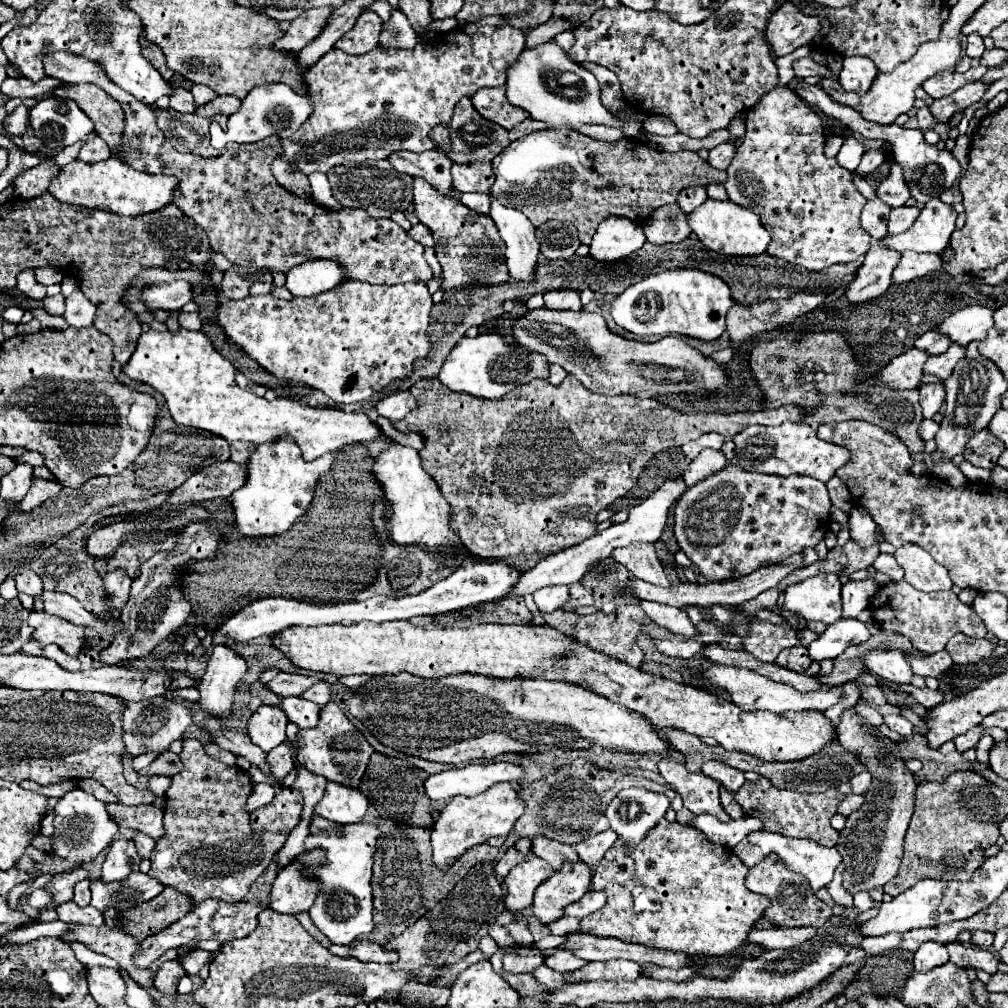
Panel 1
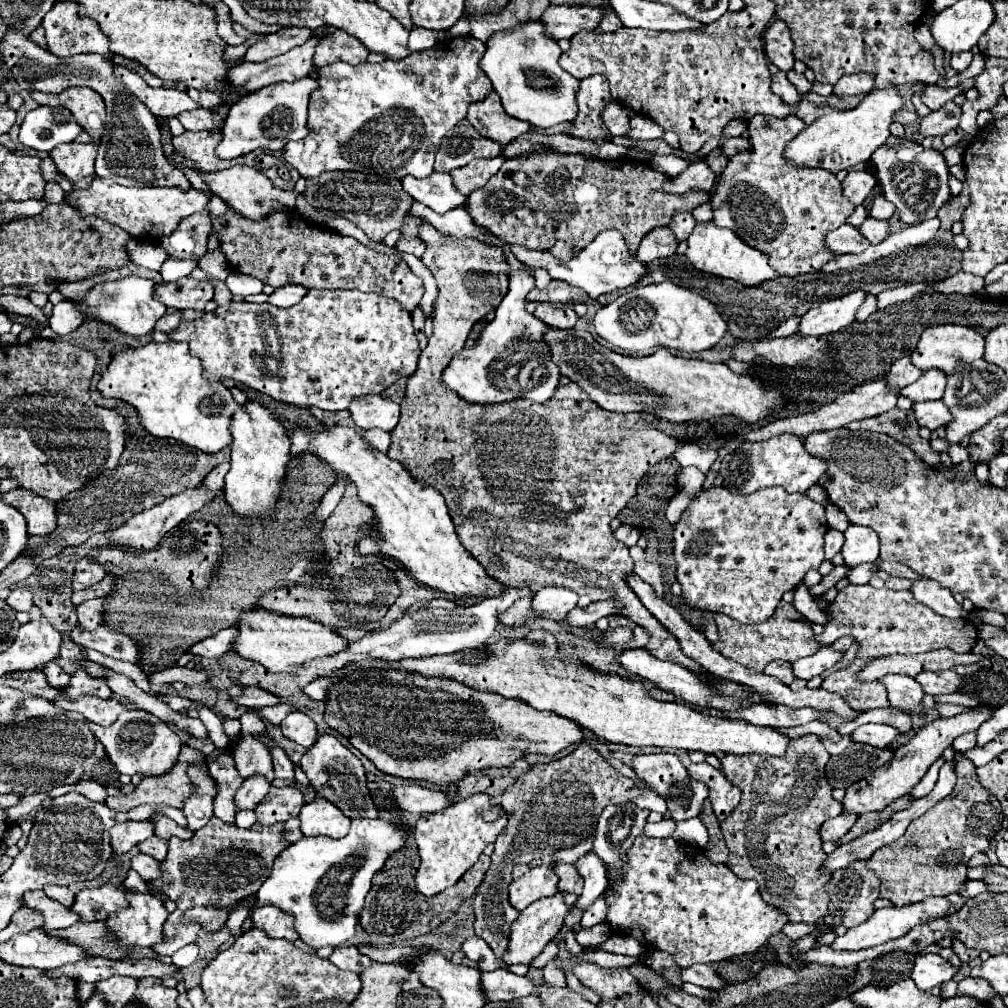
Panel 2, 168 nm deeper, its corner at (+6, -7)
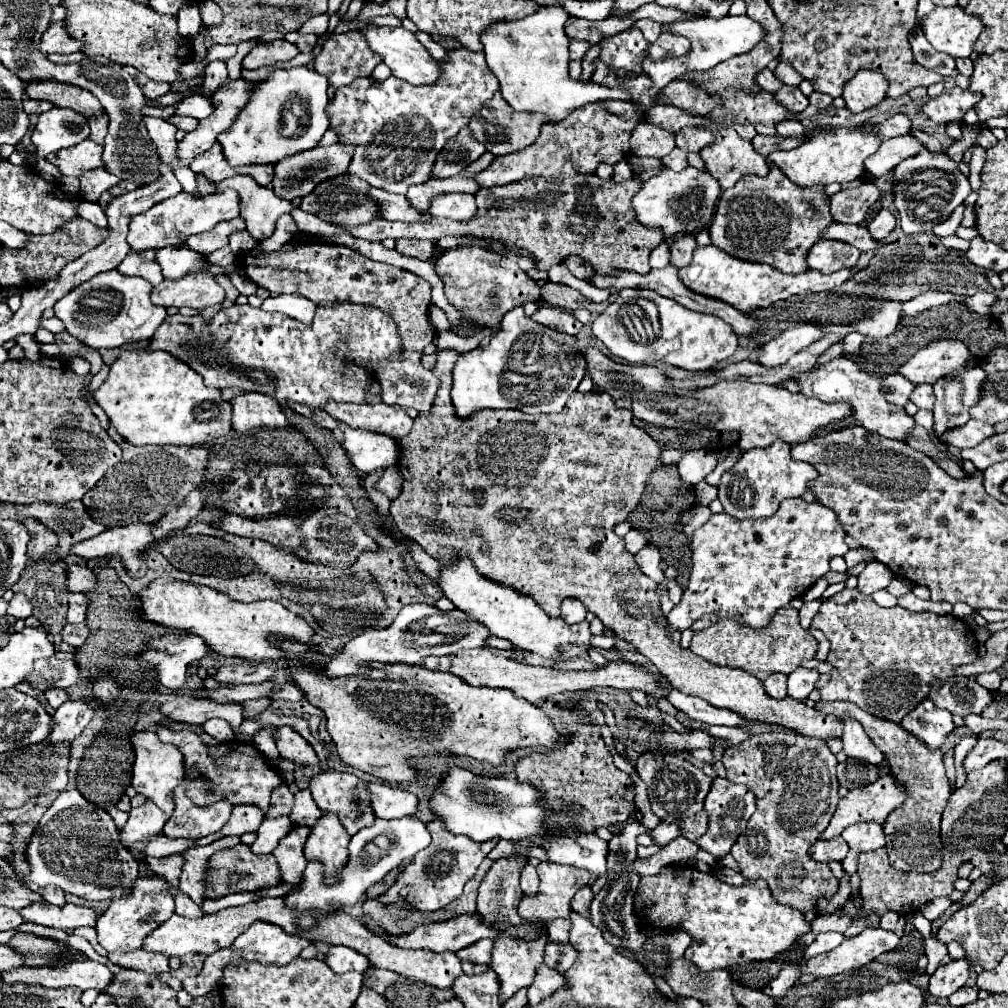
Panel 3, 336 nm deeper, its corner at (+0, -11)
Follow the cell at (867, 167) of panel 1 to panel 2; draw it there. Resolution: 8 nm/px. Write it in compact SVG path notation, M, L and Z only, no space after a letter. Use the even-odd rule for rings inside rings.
M849 171L847 177L843 179L843 195L853 203L861 205L871 189L875 187L875 175L871 171Z

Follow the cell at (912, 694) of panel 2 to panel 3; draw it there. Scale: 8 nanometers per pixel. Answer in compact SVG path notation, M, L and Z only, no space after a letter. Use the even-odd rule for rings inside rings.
M923 699L913 711L909 711L903 717L901 727L917 735L931 749L939 749L947 741L947 735L955 729L951 713L939 709L931 699Z

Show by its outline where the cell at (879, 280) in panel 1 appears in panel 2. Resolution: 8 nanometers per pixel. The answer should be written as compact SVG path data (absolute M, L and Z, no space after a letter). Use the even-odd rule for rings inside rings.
M853 291L845 297L839 297L835 301L825 301L813 309L809 309L801 321L797 335L801 337L811 337L811 335L831 335L847 327L849 323L855 321L855 313L859 305L865 299L865 291Z

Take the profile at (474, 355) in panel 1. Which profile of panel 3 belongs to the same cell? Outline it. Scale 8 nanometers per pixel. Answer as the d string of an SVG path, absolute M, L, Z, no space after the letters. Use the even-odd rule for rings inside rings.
M521 305L511 309L501 319L499 333L493 335L485 349L461 353L459 361L455 363L451 399L457 415L469 417L481 409L521 409L527 413L561 411L585 375L583 361L581 373L569 373L563 369L573 369L577 365L573 361L575 353L577 339L573 335L565 335L535 323L525 315Z

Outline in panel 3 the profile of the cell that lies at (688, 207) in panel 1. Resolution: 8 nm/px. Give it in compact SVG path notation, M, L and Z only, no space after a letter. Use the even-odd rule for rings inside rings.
M677 235L671 241L671 263L675 267L685 267L693 257L695 247L695 235Z

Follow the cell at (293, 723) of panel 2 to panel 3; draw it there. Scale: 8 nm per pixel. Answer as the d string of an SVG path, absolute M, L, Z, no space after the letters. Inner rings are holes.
M289 725L281 727L275 733L277 745L279 745L279 753L287 759L291 759L293 763L299 765L317 765L319 757L315 753L315 749L309 745L307 739L303 739L295 729L291 729Z

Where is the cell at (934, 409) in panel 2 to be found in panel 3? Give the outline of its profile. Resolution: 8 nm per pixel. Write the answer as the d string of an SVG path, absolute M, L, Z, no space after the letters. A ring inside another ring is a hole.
M971 419L969 423L961 425L961 427L953 427L953 429L947 429L943 431L943 441L947 445L955 445L959 449L965 449L965 447L975 447L977 443L981 443L983 439L991 437L995 431L993 431L993 425L989 423L979 423L975 419Z

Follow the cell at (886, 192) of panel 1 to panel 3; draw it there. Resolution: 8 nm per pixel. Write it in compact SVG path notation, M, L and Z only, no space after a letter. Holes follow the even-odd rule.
M881 209L873 217L873 221L867 225L867 229L871 231L871 237L875 237L877 241L881 241L881 239L885 239L895 229L895 225L897 225L895 215L891 211L887 211L887 209Z

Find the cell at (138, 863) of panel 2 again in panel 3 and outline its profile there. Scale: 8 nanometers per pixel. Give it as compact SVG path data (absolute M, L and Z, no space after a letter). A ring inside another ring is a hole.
M169 885L169 891L171 891L171 895L173 895L173 899L175 899L175 905L177 905L175 913L187 915L187 917L199 917L199 915L203 915L201 907L199 907L189 895L185 895L181 889Z

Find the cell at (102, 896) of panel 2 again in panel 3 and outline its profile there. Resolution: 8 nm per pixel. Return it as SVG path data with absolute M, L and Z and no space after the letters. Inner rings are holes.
M33 903L31 907L25 907L19 911L25 921L37 923L37 925L47 925L55 929L73 929L73 927L95 927L99 913L91 907L83 905L73 905L67 903L63 907L53 907L53 905L41 905Z

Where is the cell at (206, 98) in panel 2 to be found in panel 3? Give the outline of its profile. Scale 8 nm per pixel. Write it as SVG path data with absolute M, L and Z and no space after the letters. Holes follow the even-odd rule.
M213 61L207 65L205 69L205 81L203 81L203 91L209 97L211 93L215 93L221 83L227 81L227 69L225 69L225 61Z

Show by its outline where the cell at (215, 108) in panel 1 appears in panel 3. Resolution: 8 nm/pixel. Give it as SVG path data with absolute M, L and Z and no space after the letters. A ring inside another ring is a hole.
M173 115L173 117L169 117L169 121L177 129L183 129L183 131L193 131L199 125L199 121L195 117L179 117L179 115Z

